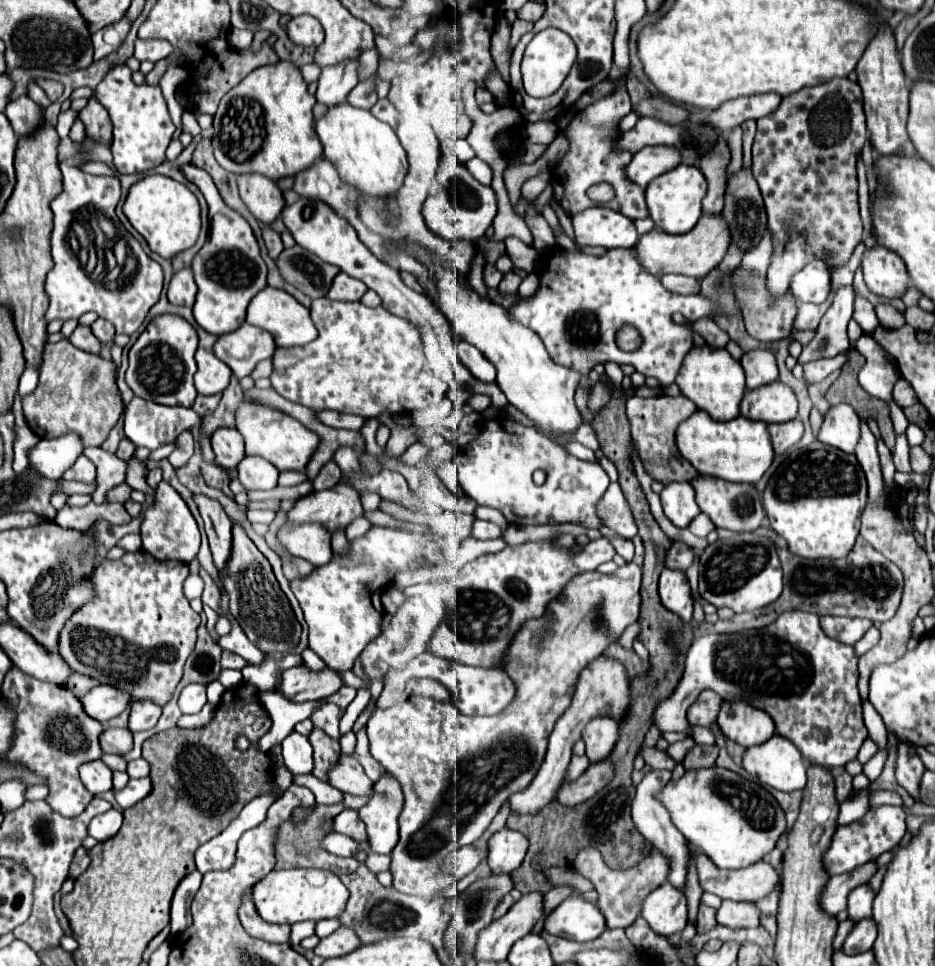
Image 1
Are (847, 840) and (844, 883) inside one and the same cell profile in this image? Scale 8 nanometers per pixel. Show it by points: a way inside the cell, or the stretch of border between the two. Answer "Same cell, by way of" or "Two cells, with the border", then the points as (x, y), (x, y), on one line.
Two cells, with the border (830, 877), (835, 877), (837, 874), (851, 873), (854, 869), (858, 869), (859, 866), (866, 865), (867, 862), (876, 861)

